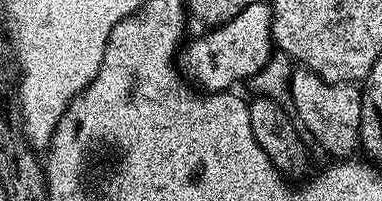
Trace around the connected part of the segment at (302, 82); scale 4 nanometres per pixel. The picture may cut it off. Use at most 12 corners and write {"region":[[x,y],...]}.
{"region":[[293,70],[291,108],[333,158],[357,152],[361,90]]}

